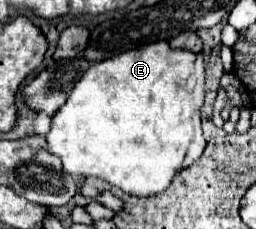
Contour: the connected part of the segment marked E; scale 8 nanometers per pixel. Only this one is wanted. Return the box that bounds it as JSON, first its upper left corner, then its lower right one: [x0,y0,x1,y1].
[47,40,205,196]

